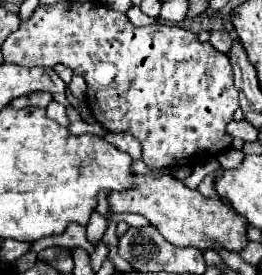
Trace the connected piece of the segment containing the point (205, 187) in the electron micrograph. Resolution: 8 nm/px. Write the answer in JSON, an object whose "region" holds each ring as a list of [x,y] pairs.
{"region":[[[211,173],[211,175],[207,175],[205,177],[205,181],[201,181],[199,183],[199,193],[203,193],[205,197],[209,197],[209,199],[219,199],[219,195],[213,191],[215,187],[213,187],[213,181],[215,181],[215,177],[217,177],[217,173]]]}

